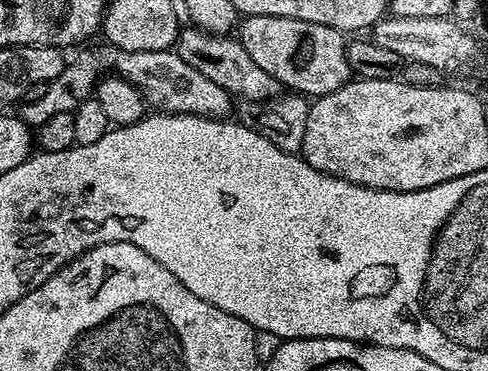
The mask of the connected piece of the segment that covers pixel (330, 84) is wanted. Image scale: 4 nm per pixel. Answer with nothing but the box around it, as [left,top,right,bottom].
[236,16,352,98]

